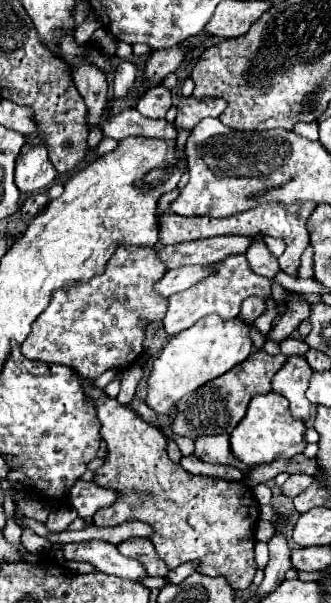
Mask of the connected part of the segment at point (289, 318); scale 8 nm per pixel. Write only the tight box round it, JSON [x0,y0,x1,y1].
[266,293,312,341]

